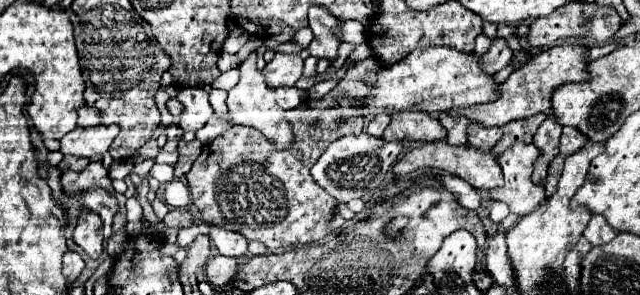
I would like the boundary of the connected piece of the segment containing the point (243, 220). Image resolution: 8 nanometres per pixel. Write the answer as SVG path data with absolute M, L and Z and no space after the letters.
M373 57L359 61L359 65L349 69L345 79L329 95L317 101L305 101L305 105L287 111L295 133L295 141L287 151L277 151L275 145L253 127L227 129L223 135L207 143L187 173L191 201L199 209L201 219L229 231L239 231L249 241L257 239L269 251L323 241L323 237L331 233L329 223L339 203L313 181L309 169L323 155L323 149L327 149L329 143L345 135L359 135L363 129L363 119L353 117L337 131L319 129L315 119L321 109L331 109L335 99L343 93L349 97L367 95L369 87L361 83L359 77L377 71L379 65Z

